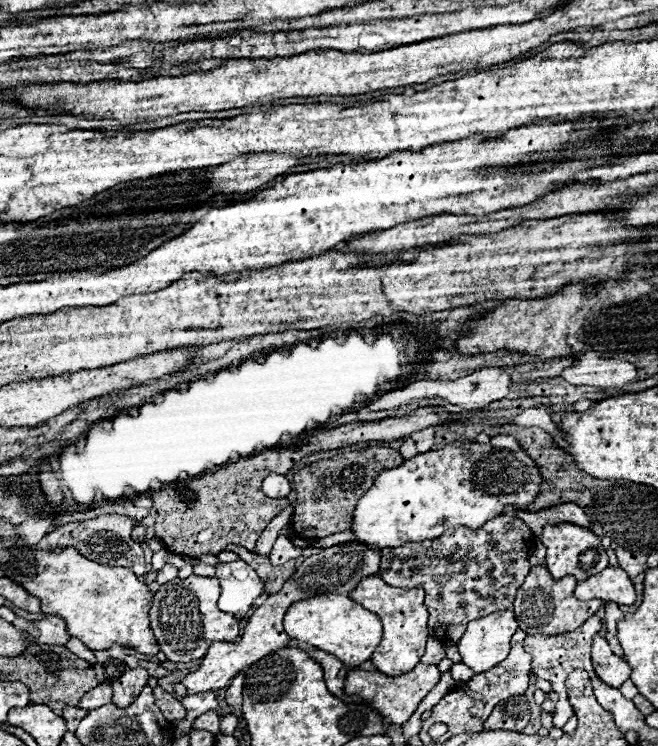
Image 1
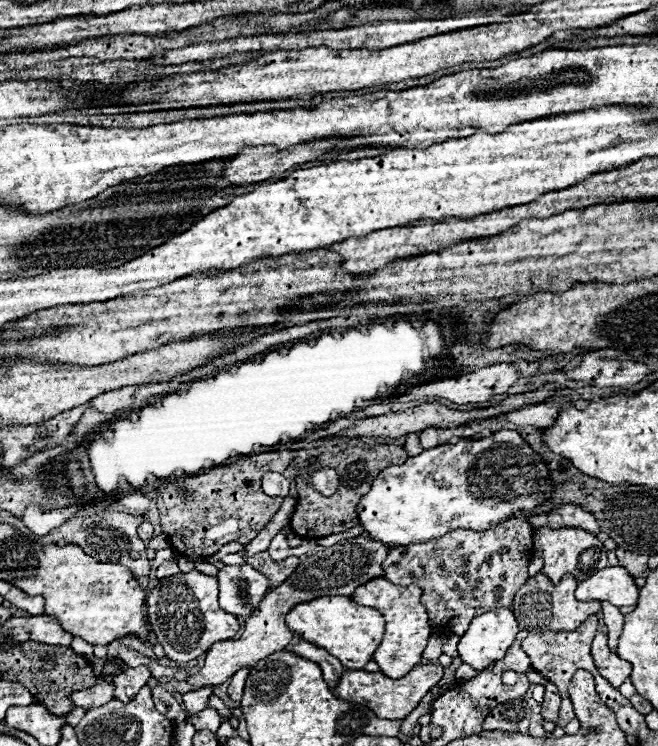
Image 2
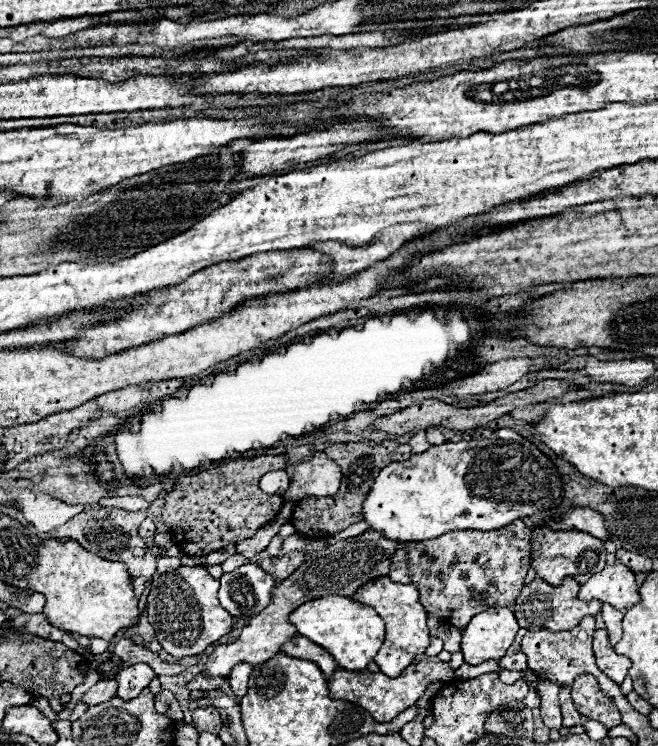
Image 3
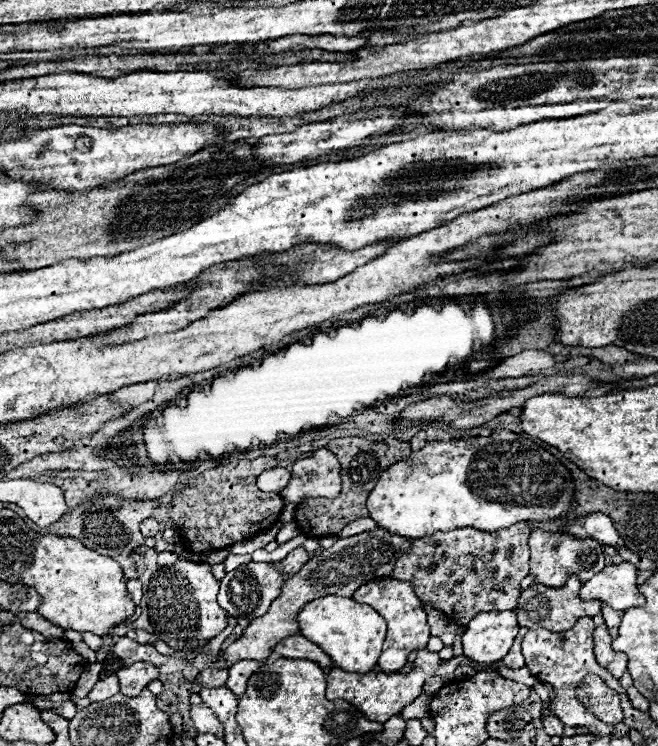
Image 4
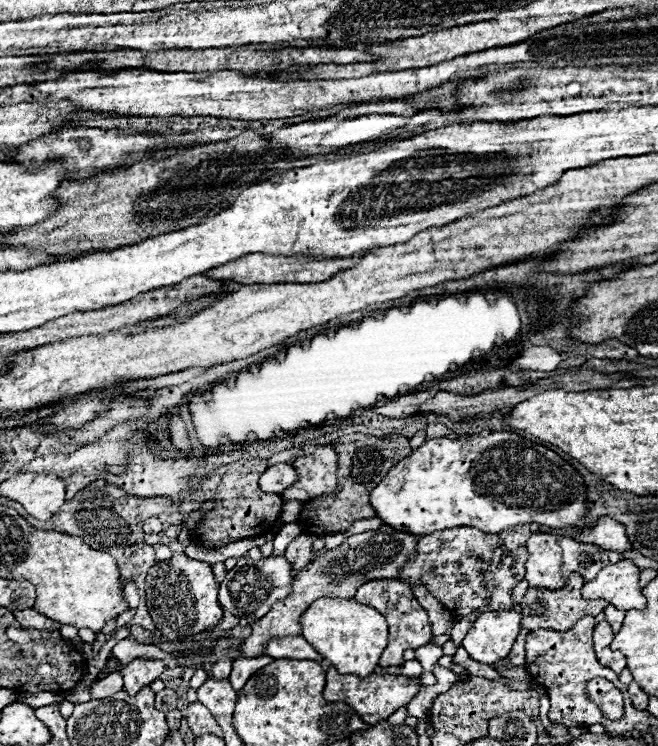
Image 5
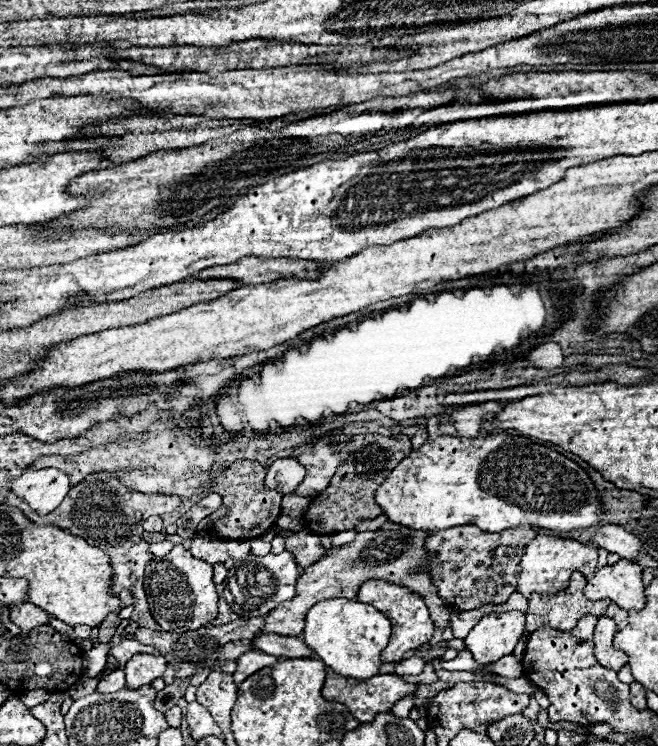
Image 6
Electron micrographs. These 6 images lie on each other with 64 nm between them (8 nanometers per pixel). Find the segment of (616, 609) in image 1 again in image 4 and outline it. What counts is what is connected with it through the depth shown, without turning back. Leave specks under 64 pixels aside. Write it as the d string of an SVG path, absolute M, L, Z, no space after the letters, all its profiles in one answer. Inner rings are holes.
M602 606L602 618L610 630L610 636L614 638L618 634L618 626L620 626L620 620L622 620L622 612L620 610L614 610L610 606Z

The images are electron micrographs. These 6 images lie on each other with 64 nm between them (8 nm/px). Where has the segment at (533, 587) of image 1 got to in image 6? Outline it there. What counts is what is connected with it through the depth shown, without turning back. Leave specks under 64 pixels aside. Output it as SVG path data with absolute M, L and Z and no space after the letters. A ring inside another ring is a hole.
M574 572L570 576L570 584L566 590L556 592L556 594L532 594L528 598L528 610L526 610L526 632L534 632L542 626L550 626L556 630L572 630L576 626L576 622L586 616L586 614L594 614L594 616L602 616L604 610L610 606L610 600L588 600L584 598L582 590L586 586L586 578L580 572Z

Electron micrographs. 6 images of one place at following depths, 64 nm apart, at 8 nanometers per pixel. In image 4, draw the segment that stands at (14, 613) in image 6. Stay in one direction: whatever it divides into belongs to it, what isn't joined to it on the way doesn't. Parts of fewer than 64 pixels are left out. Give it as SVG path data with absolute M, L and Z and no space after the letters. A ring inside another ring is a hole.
M18 612L16 614L20 624L28 630L34 630L34 632L40 632L44 636L58 636L58 638L64 638L64 630L50 624L46 618L42 618L38 612Z

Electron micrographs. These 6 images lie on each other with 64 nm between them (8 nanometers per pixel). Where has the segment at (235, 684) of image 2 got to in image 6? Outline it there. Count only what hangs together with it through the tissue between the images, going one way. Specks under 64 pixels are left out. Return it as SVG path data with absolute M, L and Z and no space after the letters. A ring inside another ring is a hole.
M250 650L250 652L242 654L242 656L236 660L238 668L236 668L236 672L232 674L232 678L234 678L236 686L240 686L240 682L244 682L248 676L252 676L252 672L258 672L260 668L266 668L266 666L270 666L270 664L274 664L274 662L276 662L274 656L264 654L264 652L260 652L260 650Z

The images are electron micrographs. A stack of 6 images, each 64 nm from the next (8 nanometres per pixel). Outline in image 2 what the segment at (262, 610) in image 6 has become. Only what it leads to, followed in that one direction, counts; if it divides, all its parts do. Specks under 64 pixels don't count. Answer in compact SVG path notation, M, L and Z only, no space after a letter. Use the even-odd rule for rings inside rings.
M250 564L220 568L220 608L234 616L250 616L268 592L268 578Z

